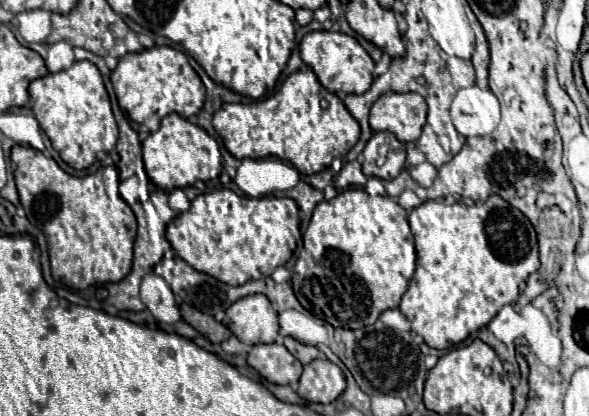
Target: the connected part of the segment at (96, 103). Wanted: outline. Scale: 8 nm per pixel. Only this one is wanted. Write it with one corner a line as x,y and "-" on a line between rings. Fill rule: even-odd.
76,61
70,69
34,79
28,87
30,107
52,147
74,169
88,169
100,151
110,151
118,139
118,127
100,71
90,61

